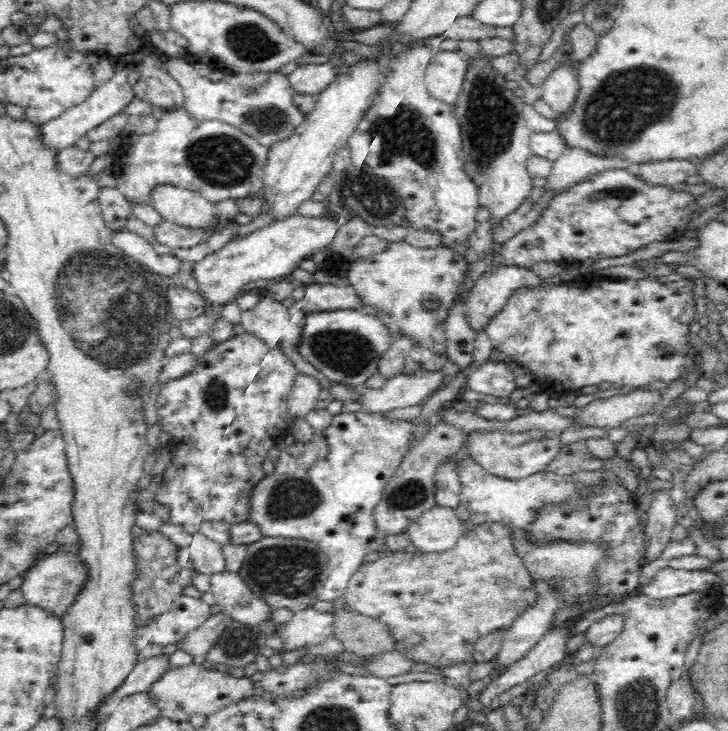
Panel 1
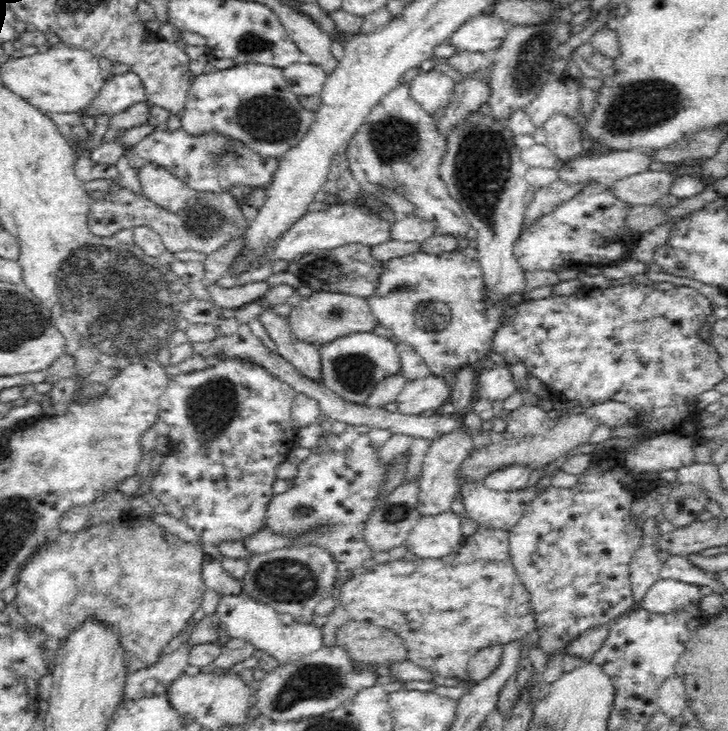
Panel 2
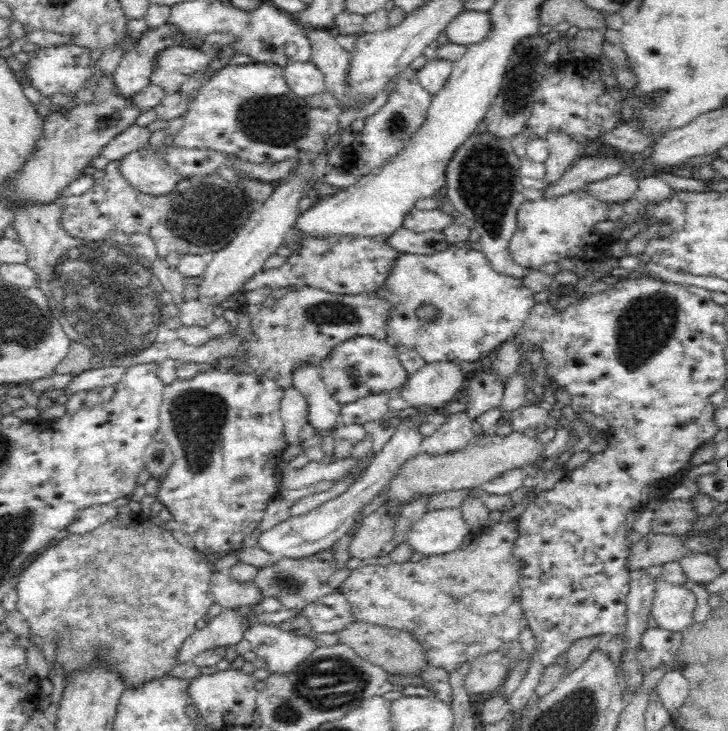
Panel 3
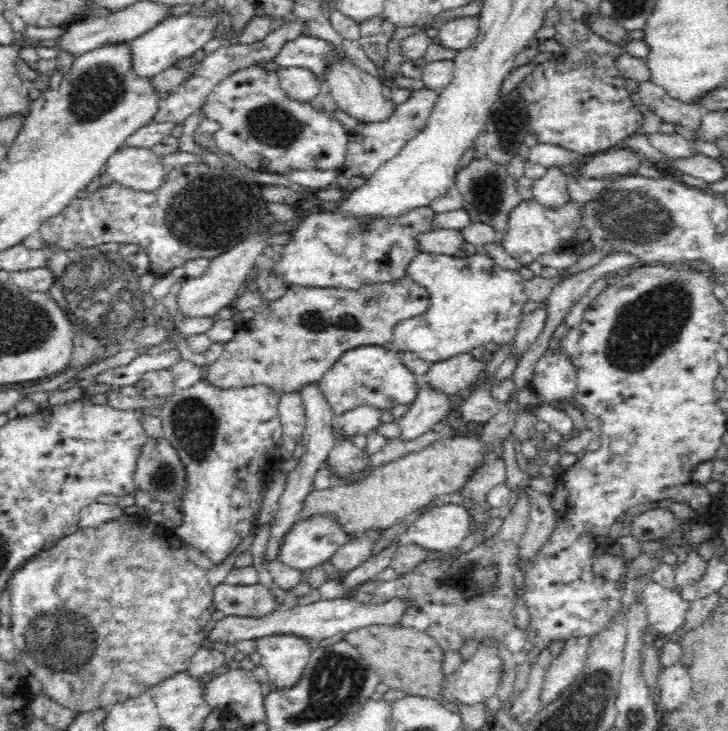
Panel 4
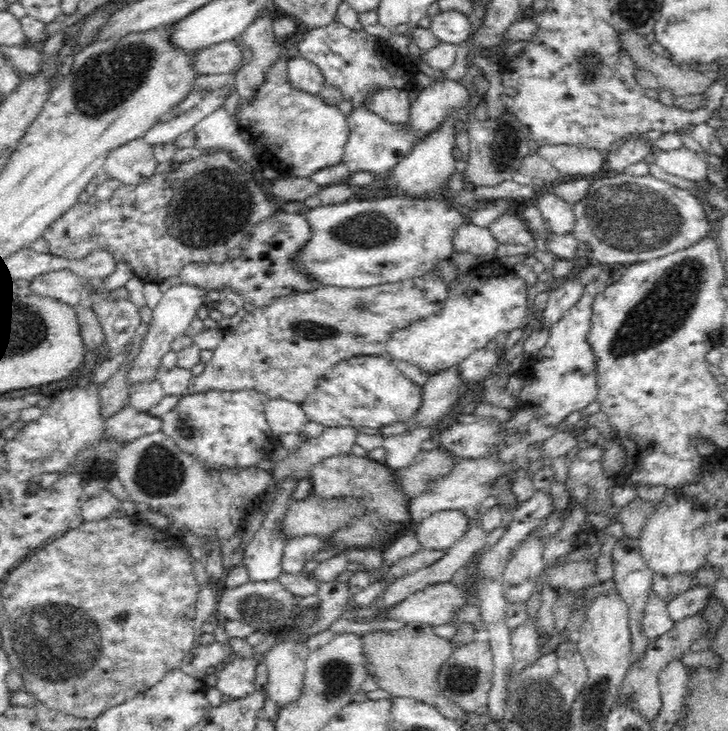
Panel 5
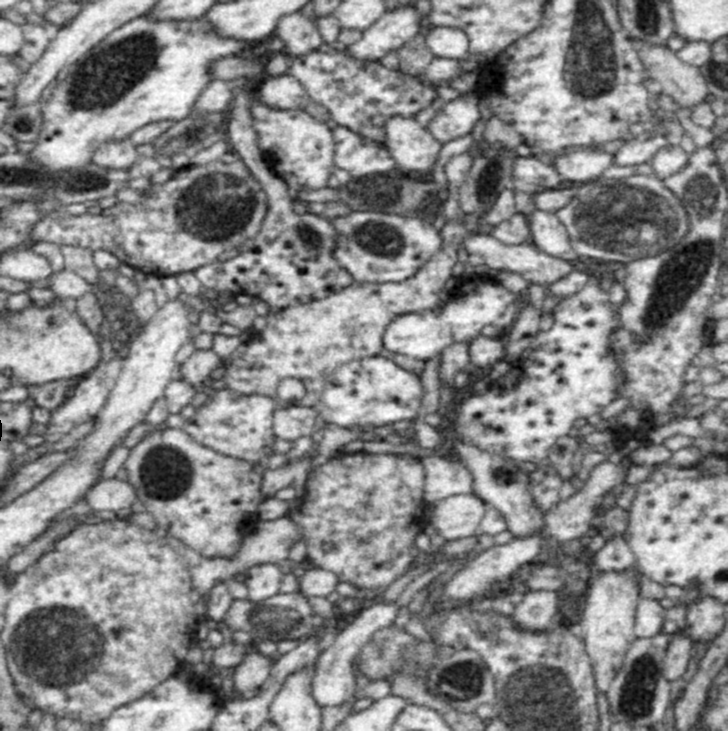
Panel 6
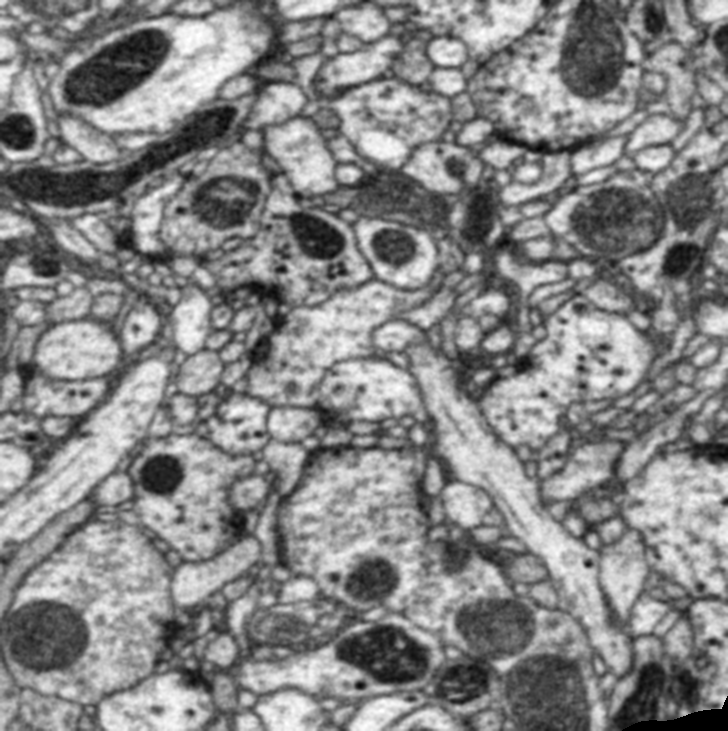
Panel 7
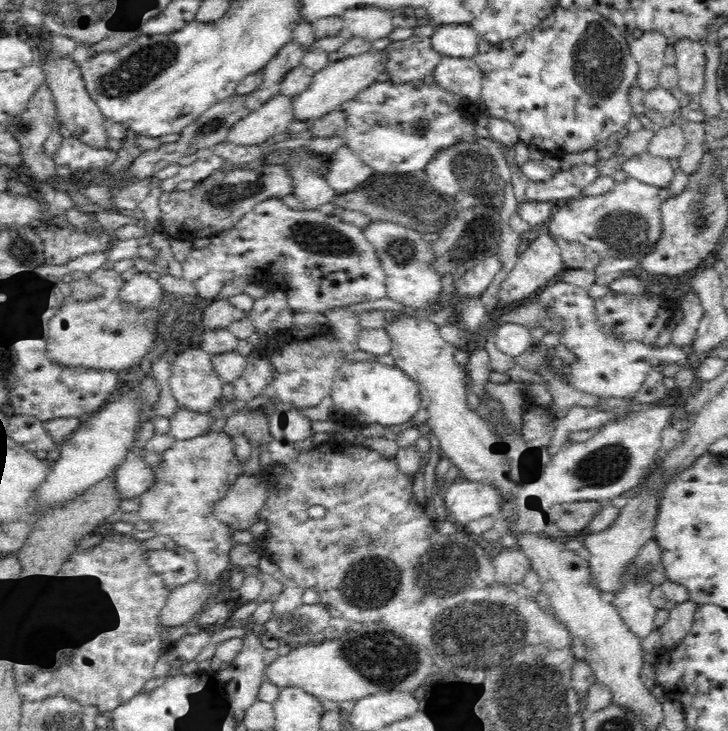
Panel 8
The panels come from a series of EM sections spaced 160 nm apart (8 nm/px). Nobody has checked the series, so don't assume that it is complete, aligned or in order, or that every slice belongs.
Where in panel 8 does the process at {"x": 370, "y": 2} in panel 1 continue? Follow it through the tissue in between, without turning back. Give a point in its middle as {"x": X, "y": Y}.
{"x": 373, "y": 24}

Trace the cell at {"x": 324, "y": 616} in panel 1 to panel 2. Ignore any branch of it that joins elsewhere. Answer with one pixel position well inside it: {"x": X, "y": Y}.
{"x": 244, "y": 617}

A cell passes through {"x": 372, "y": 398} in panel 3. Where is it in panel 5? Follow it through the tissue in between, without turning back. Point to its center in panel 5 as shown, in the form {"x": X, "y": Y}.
{"x": 336, "y": 442}

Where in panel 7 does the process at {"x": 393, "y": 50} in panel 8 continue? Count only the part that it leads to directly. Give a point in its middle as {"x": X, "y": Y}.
{"x": 413, "y": 67}

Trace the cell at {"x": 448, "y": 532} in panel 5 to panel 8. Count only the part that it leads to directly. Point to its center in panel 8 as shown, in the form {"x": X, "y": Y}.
{"x": 467, "y": 502}

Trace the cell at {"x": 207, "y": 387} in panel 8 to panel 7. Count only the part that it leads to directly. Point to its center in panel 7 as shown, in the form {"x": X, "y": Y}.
{"x": 200, "y": 374}

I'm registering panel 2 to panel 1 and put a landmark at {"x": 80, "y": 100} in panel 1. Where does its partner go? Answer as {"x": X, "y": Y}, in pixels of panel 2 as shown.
{"x": 88, "y": 98}

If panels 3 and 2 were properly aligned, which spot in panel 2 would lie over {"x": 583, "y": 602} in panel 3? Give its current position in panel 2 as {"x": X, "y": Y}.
{"x": 582, "y": 601}

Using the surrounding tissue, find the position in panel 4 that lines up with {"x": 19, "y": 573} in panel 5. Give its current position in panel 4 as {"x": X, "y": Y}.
{"x": 22, "y": 573}

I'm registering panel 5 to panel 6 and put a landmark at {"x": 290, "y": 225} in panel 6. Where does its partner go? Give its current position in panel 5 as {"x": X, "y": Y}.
{"x": 281, "y": 223}

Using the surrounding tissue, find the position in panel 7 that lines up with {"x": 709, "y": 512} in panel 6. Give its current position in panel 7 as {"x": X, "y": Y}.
{"x": 711, "y": 507}

